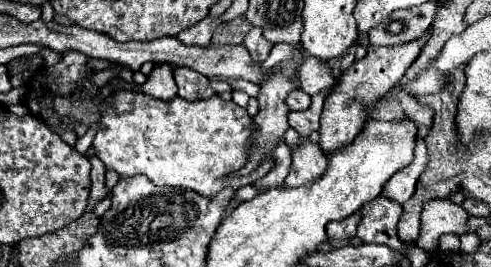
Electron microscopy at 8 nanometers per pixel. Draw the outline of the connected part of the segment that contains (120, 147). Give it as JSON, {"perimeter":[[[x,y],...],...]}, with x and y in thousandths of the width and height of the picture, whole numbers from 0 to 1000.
{"perimeter":[[[240,333],[224,378],[216,371],[212,386],[216,408],[200,453],[187,551],[212,625],[236,640],[244,663],[297,655],[314,693],[391,708],[428,738],[456,693],[473,708],[509,693],[558,625],[558,596],[546,596],[513,655],[464,663],[505,603],[517,453],[501,408],[444,356],[387,386],[363,356],[346,378],[330,378],[289,341]]]}

